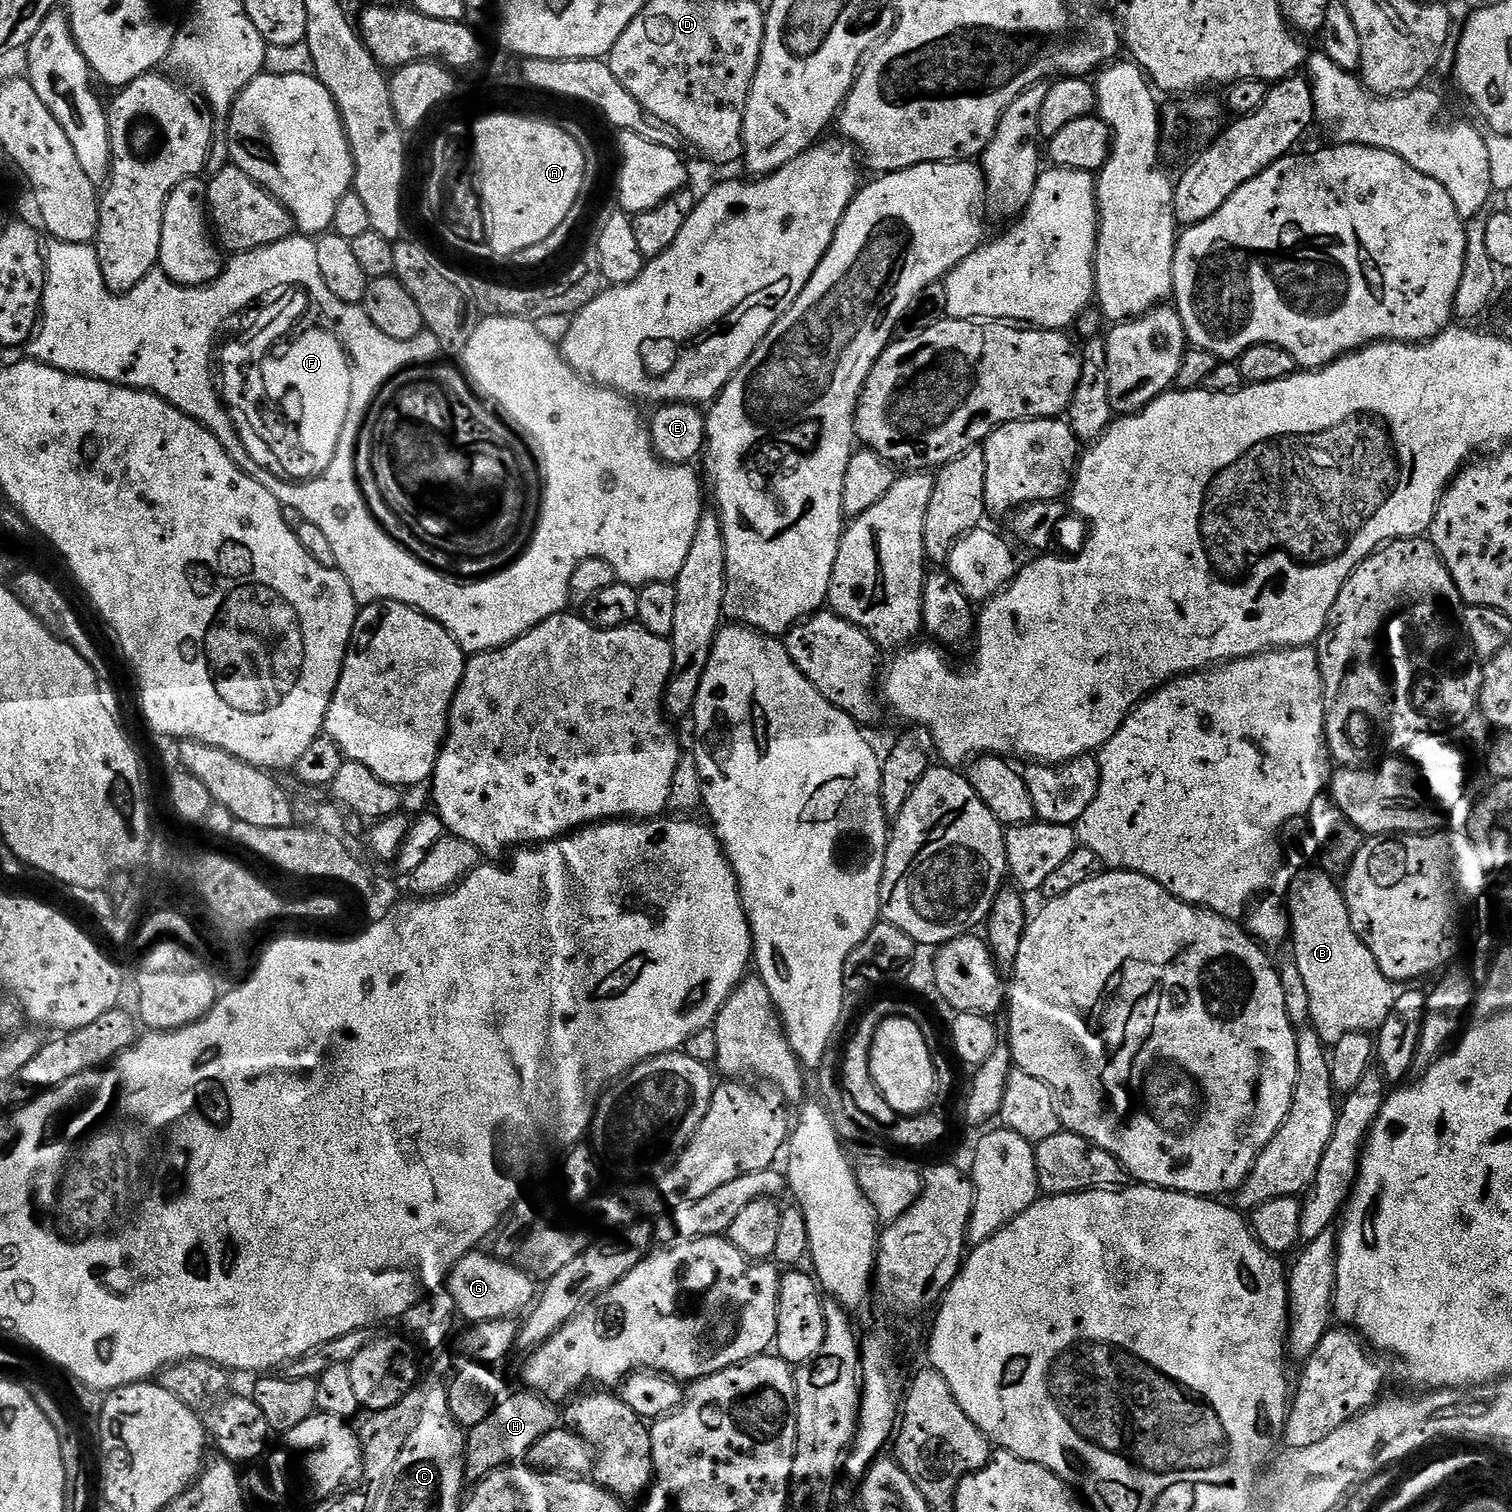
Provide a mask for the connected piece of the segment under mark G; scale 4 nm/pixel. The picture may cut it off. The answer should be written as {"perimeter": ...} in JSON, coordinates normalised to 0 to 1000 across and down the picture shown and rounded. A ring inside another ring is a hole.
{"perimeter":[[[320,827],[307,830],[295,847],[295,854],[300,858],[302,868],[312,876],[317,876],[319,873],[337,873],[343,871],[343,868],[349,868],[355,859],[356,849],[346,838],[339,836],[333,836],[322,831]]]}

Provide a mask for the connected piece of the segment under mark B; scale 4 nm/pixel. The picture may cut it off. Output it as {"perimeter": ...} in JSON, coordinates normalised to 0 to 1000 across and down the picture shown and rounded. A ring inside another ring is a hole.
{"perimeter":[[[875,575],[858,576],[852,585],[851,600],[856,637],[866,657],[866,679],[877,692],[885,690],[890,684],[909,683],[917,676],[925,653],[911,642],[909,631],[896,618],[887,585]]]}

